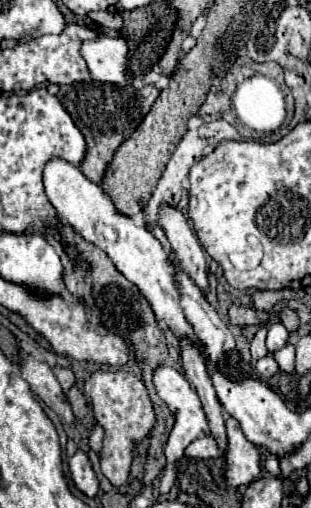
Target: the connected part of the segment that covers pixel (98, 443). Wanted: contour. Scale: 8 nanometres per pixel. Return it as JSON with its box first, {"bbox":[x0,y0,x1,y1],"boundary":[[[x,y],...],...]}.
{"bbox":[90,425,104,453],"boundary":[[[94,425],[90,429],[90,447],[100,453],[102,451],[102,445],[104,445],[104,429],[100,425]]]}

